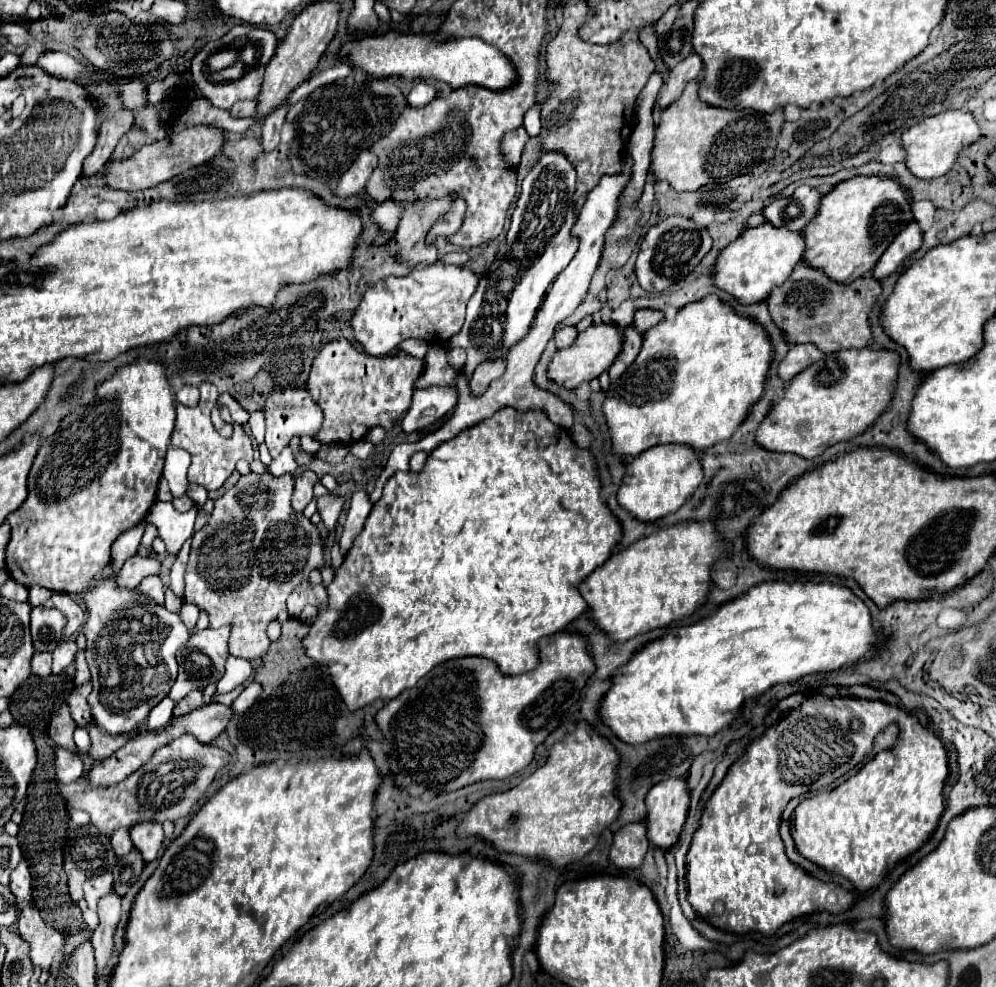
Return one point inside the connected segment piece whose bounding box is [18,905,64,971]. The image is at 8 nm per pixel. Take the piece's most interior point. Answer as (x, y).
(45, 942)

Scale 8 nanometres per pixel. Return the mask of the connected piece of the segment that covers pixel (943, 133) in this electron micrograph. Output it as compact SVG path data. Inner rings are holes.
M950 109L950 111L942 111L934 117L924 119L922 123L914 125L912 129L908 129L902 135L902 145L906 149L906 165L908 169L920 177L920 179L932 179L932 177L940 177L946 175L958 161L960 153L970 147L974 141L980 139L980 125L974 119L972 113L968 111L958 111L958 109Z

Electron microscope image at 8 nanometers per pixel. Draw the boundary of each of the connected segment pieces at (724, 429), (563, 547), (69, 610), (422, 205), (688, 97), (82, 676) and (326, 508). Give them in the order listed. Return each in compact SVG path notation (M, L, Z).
M708 295L682 307L672 321L664 319L644 333L642 351L634 361L634 367L606 391L604 415L614 441L614 451L624 457L636 457L660 443L682 443L696 451L704 451L730 439L764 395L772 357L774 347L764 327L750 317L738 315L736 309L730 303L720 301L720 297Z
M502 407L494 415L486 417L478 425L464 429L458 437L436 447L420 473L394 473L386 487L384 495L378 503L374 503L362 533L356 537L352 549L346 553L342 567L334 575L334 581L328 585L328 607L320 609L318 617L312 623L310 633L304 637L304 647L316 663L326 663L330 669L330 677L338 693L350 711L356 711L374 699L394 699L404 689L414 687L432 667L456 659L456 657L488 657L494 659L502 673L516 675L530 671L530 667L538 667L540 653L538 641L542 637L550 637L558 631L564 631L574 619L578 619L584 611L588 611L588 603L580 597L578 585L598 567L602 565L612 549L622 539L622 523L610 511L606 501L600 497L602 483L598 477L596 457L590 449L576 447L568 429L554 425L544 409L528 409L518 411L514 407Z
M54 593L54 595L52 595L52 605L66 615L66 619L68 619L66 635L68 635L68 637L70 637L70 635L76 635L76 633L82 629L82 625L86 623L86 613L84 613L84 609L82 609L70 595L66 595L66 593Z
M456 195L428 197L414 201L402 215L400 225L394 233L398 241L398 259L414 263L414 267L426 267L438 261L436 245L426 245L426 235L438 223L438 219L452 209Z
M698 79L690 81L680 99L662 111L654 139L650 171L658 181L668 181L676 191L696 191L702 185L726 183L750 173L756 165L774 157L776 139L784 125L784 109L760 115L754 109L726 111L702 103L698 83Z
M80 649L78 655L76 655L76 675L74 675L74 683L76 683L76 685L84 685L84 683L90 683L90 681L92 681L90 667L88 667L88 663L86 663L84 651Z
M326 495L318 499L318 513L322 515L322 521L326 525L326 529L334 529L340 513L344 509L344 497L340 495Z

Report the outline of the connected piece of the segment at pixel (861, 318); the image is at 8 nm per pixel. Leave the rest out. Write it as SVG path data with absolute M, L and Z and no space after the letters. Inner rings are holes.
M806 263L794 267L794 275L782 285L774 287L770 299L770 315L774 323L786 333L790 343L814 343L824 353L842 349L864 349L872 341L872 327L868 315L882 293L882 285L874 277L858 277L850 285L836 283Z

